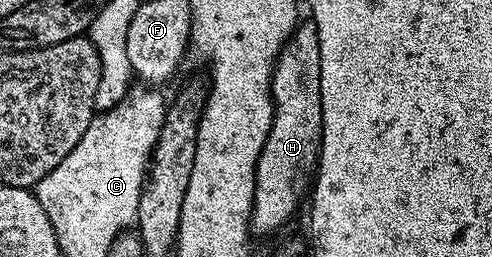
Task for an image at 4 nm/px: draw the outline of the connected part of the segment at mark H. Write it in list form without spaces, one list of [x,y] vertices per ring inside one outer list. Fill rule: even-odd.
[[[306,18],[282,47],[282,54],[270,78],[274,121],[254,175],[254,209],[250,212],[250,226],[255,233],[274,232],[284,227],[293,218],[302,195],[303,200],[307,195],[308,181],[315,171],[322,142],[319,62],[318,27],[313,20]]]

